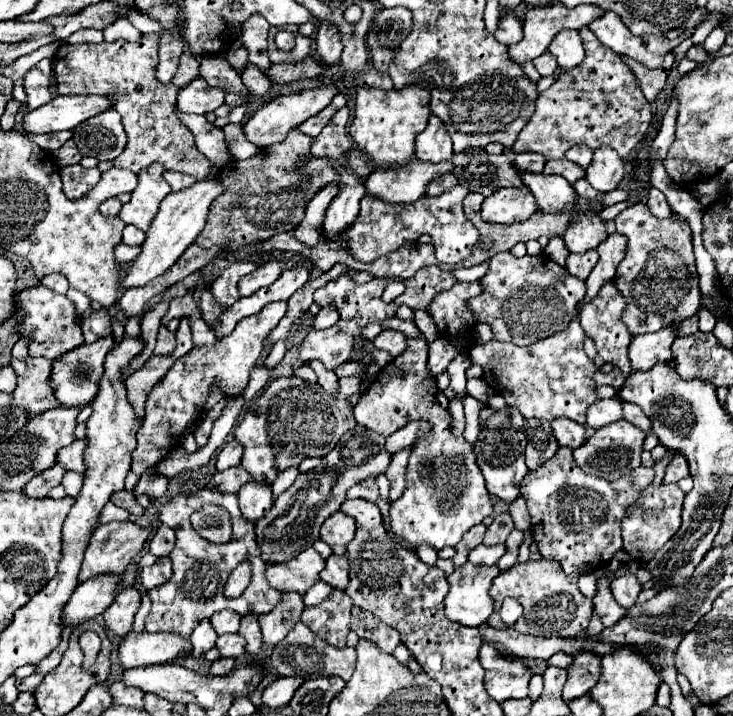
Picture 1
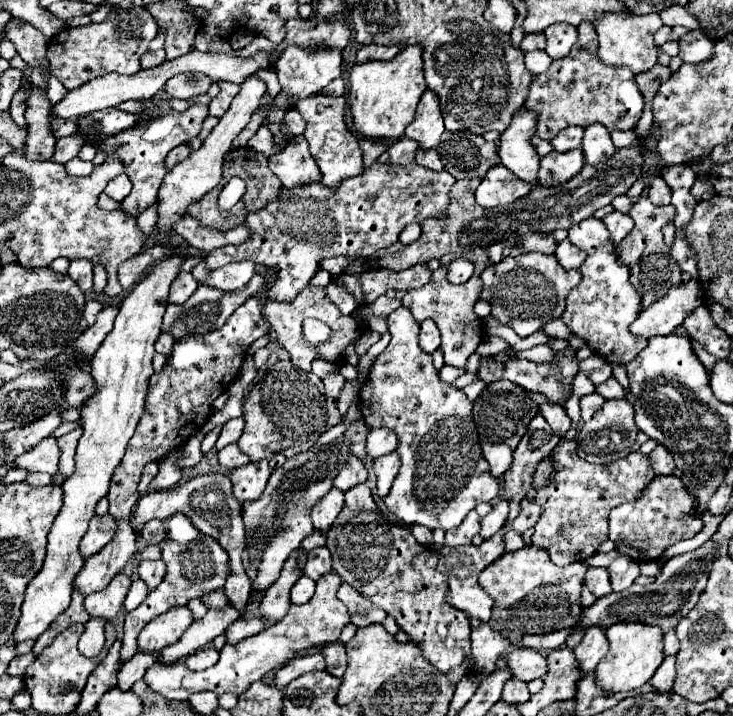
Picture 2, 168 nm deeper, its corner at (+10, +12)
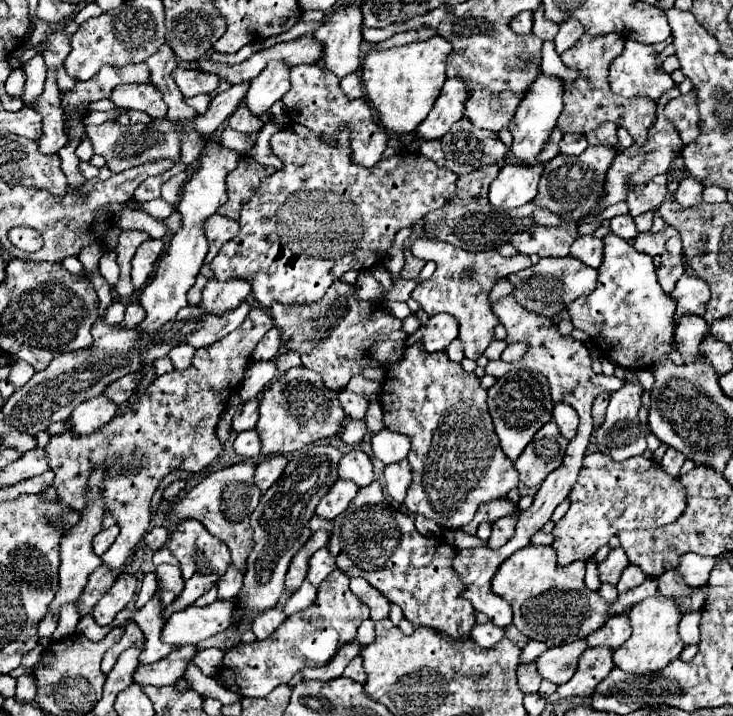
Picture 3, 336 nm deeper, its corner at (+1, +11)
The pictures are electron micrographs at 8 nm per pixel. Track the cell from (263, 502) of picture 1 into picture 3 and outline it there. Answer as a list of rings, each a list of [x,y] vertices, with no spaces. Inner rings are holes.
[[[271,457],[271,459],[263,459],[257,469],[255,469],[255,485],[261,489],[261,493],[265,493],[283,473],[287,465],[287,457]]]

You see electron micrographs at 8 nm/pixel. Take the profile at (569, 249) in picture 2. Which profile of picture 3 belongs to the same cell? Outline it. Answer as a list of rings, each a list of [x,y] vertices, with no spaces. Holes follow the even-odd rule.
[[[579,237],[573,245],[571,245],[571,255],[575,259],[579,259],[581,263],[597,269],[601,265],[601,257],[603,257],[603,243],[597,237]]]

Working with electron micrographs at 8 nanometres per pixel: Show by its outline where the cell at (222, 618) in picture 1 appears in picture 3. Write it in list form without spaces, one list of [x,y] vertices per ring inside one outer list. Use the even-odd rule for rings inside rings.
[[[229,565],[227,573],[217,583],[217,597],[229,601],[229,599],[237,597],[241,585],[243,585],[243,571],[237,569],[237,567],[233,567],[233,565]]]

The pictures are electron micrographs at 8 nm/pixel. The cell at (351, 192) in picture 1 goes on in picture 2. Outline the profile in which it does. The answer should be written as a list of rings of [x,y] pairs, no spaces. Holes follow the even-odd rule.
[[[314,94],[304,100],[292,100],[290,104],[294,110],[298,110],[306,122],[304,136],[310,144],[310,152],[314,160],[320,166],[322,182],[330,188],[336,188],[342,180],[358,176],[364,170],[362,164],[362,148],[358,144],[358,138],[346,128],[344,116],[346,116],[346,98],[334,98],[324,94]]]

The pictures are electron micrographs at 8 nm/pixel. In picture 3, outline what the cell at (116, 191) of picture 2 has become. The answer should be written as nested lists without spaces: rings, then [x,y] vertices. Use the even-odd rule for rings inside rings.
[[[131,199],[131,203],[139,205],[142,211],[149,213],[152,217],[157,217],[157,219],[167,219],[167,217],[173,213],[173,209],[175,209],[175,207],[171,207],[171,205],[169,205],[167,201],[163,201],[163,199],[155,199],[155,201],[148,201],[145,203],[140,203],[135,201],[135,199]]]

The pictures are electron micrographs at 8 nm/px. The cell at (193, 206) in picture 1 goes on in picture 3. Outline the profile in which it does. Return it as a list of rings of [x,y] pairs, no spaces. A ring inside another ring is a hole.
[[[271,61],[249,85],[245,103],[249,111],[265,119],[269,107],[289,91],[289,67],[281,61]]]

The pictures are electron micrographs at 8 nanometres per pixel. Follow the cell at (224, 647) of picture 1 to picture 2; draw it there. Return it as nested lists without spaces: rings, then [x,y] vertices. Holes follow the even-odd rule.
[[[258,616],[252,618],[240,618],[236,620],[236,624],[232,624],[232,628],[228,628],[226,636],[228,636],[228,644],[236,644],[248,636],[256,636],[258,632],[262,632],[266,628],[266,622]]]

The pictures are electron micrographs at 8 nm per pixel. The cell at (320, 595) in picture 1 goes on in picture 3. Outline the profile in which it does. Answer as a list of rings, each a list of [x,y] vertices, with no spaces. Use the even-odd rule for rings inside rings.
[[[305,579],[303,585],[301,585],[301,587],[289,597],[289,601],[285,603],[285,613],[287,613],[287,615],[293,615],[293,613],[297,613],[297,611],[303,611],[303,609],[311,607],[311,605],[315,603],[315,599],[317,599],[317,589]]]

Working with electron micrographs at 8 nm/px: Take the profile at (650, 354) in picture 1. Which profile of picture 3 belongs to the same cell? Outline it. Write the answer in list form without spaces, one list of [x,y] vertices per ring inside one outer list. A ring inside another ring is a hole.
[[[683,275],[677,281],[677,285],[675,285],[673,293],[671,293],[671,297],[677,303],[677,311],[675,311],[675,317],[673,317],[675,323],[679,323],[679,319],[683,315],[687,315],[687,313],[703,317],[707,301],[709,301],[709,293],[711,293],[709,285],[703,279]]]

